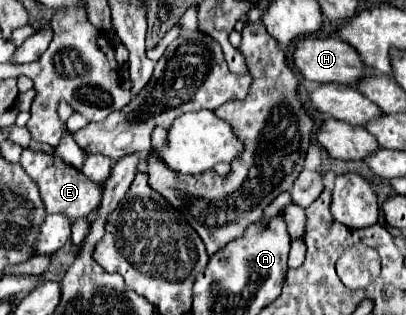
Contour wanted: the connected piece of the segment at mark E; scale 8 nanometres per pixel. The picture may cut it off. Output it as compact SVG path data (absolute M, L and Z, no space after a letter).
M24 149L22 157L20 157L20 165L32 177L32 181L38 185L38 191L40 191L40 197L44 201L44 209L46 209L48 215L62 213L62 215L68 217L70 223L74 223L76 219L86 217L92 209L98 207L98 203L100 203L100 185L90 181L88 177L84 177L72 165L66 165L58 155L54 155L54 153L48 155L48 153L42 153L42 151Z

